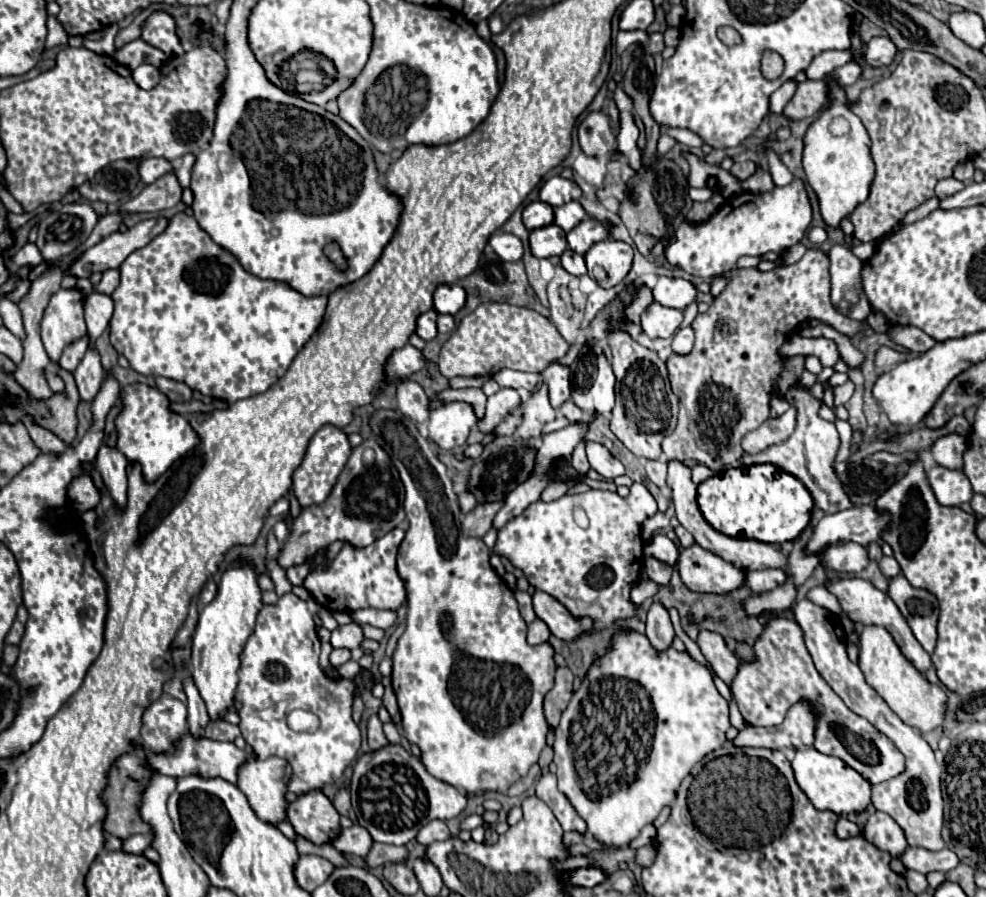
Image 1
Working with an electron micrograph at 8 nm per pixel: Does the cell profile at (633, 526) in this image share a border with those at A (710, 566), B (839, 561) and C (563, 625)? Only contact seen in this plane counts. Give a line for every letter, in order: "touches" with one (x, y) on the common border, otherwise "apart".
A: apart
B: apart
C: touches (567, 608)

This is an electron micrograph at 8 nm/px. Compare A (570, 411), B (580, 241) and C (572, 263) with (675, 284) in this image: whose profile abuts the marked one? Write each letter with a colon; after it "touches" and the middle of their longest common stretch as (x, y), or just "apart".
A: apart
B: apart
C: apart

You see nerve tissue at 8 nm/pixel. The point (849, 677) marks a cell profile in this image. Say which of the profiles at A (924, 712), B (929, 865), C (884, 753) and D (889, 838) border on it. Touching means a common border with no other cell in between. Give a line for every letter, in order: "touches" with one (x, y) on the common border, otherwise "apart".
A: touches (884, 700)
B: touches (926, 848)
C: touches (850, 708)
D: touches (896, 822)

